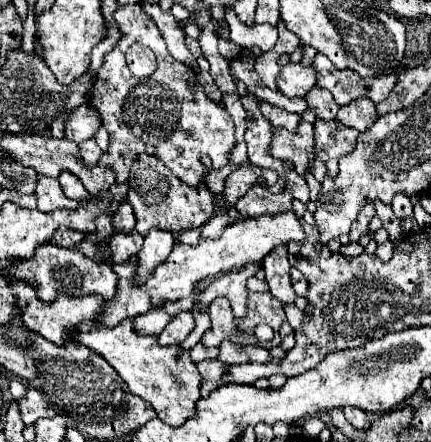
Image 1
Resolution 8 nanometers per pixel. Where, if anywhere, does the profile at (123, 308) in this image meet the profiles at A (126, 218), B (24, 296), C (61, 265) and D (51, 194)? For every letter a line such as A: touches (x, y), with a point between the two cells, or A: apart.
A: apart
B: touches (100, 313)
C: touches (115, 292)
D: apart

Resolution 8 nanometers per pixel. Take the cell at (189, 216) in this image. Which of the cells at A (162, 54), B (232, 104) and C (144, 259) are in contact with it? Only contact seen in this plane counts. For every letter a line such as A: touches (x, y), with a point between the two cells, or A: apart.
A: touches (167, 169)
B: apart
C: touches (160, 229)

